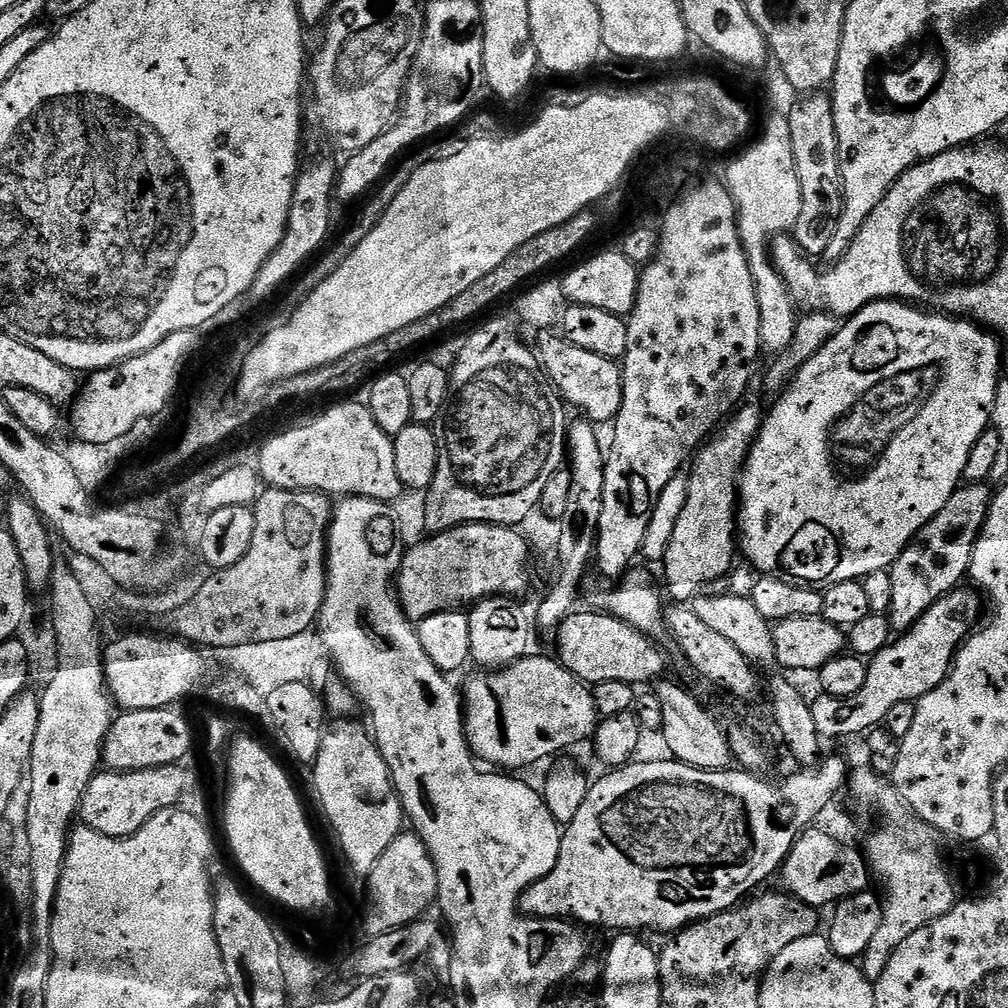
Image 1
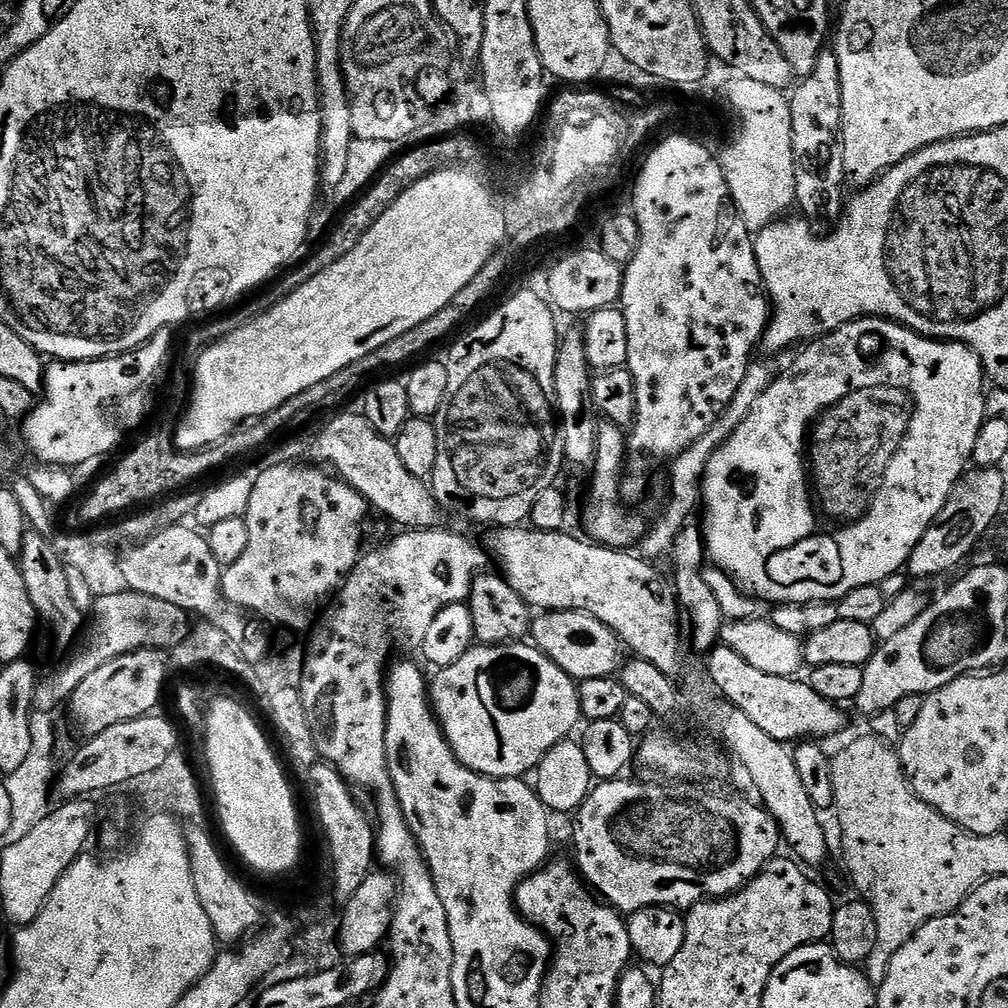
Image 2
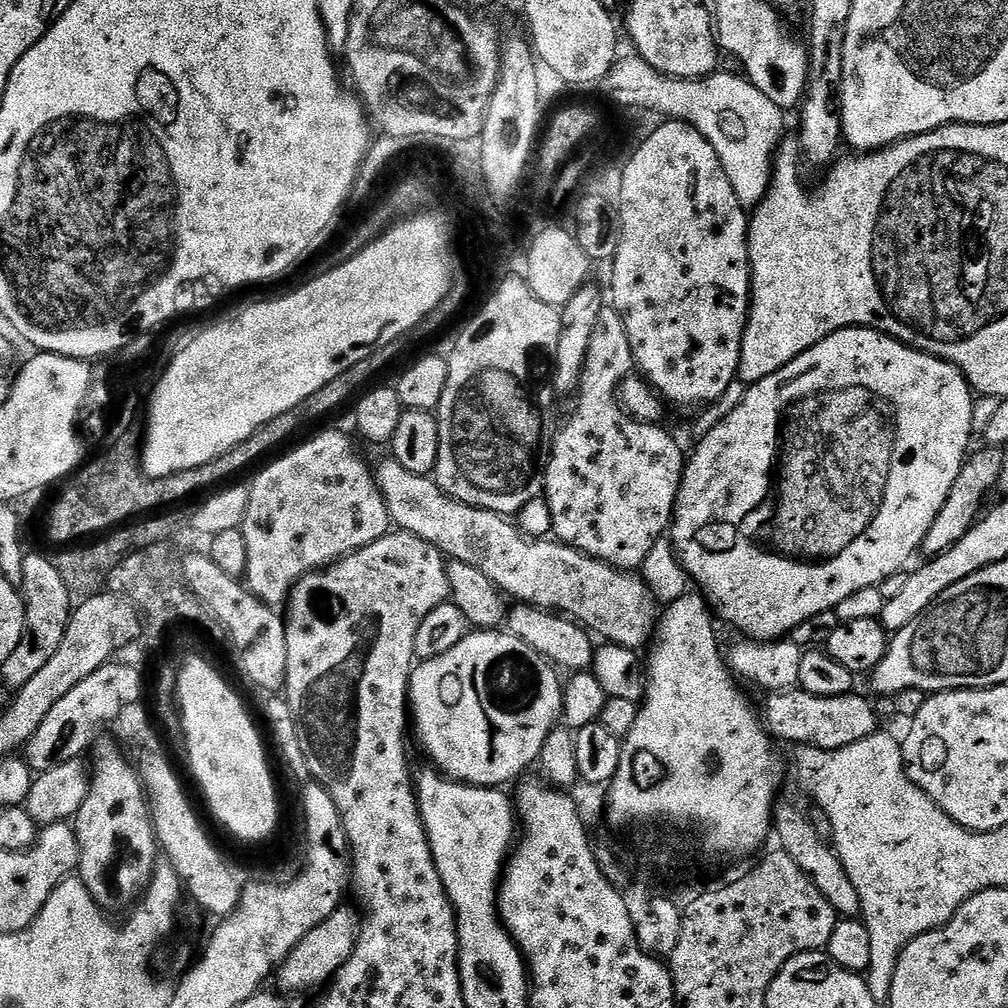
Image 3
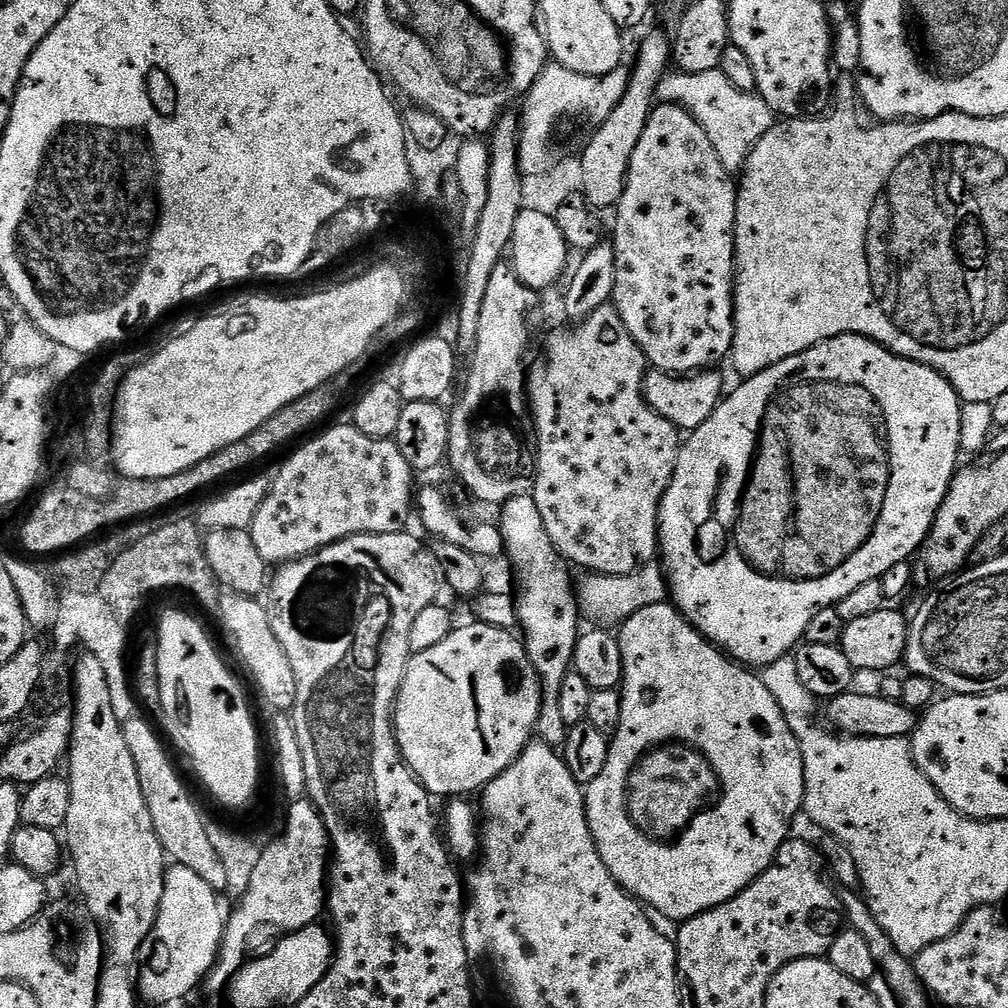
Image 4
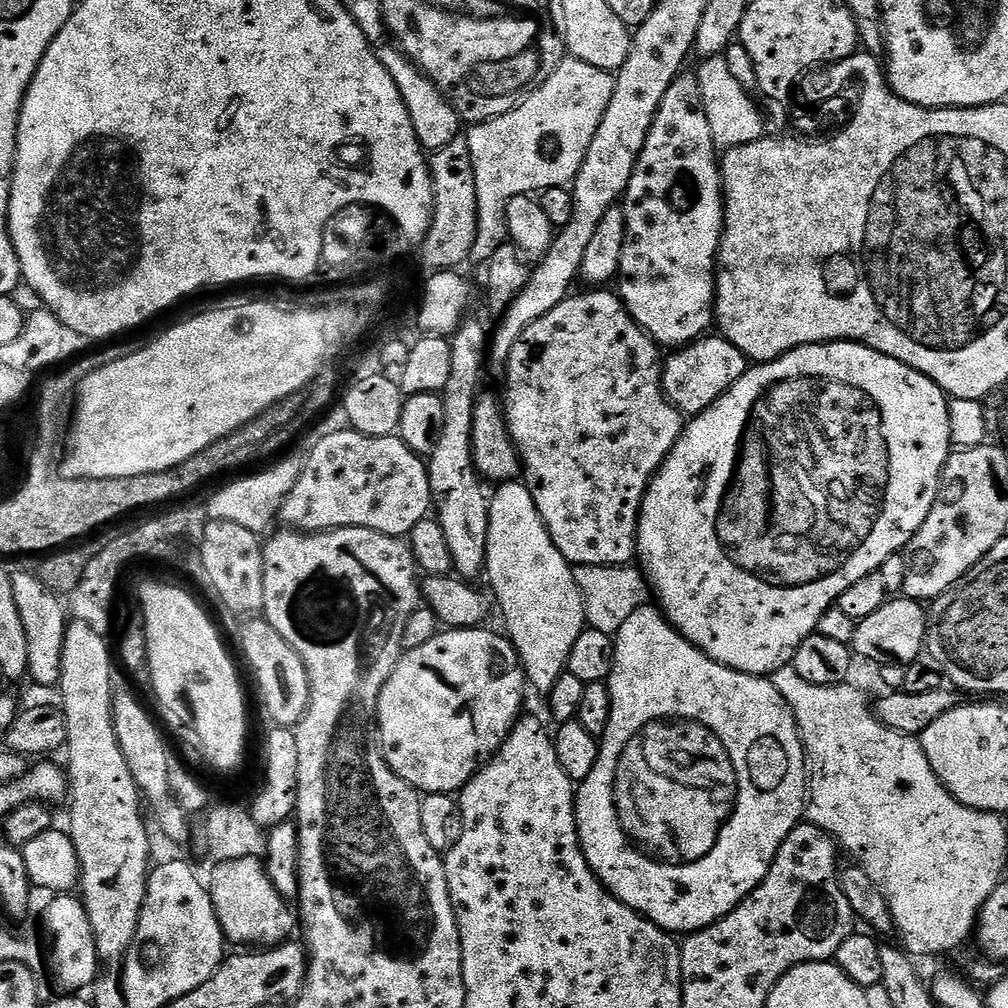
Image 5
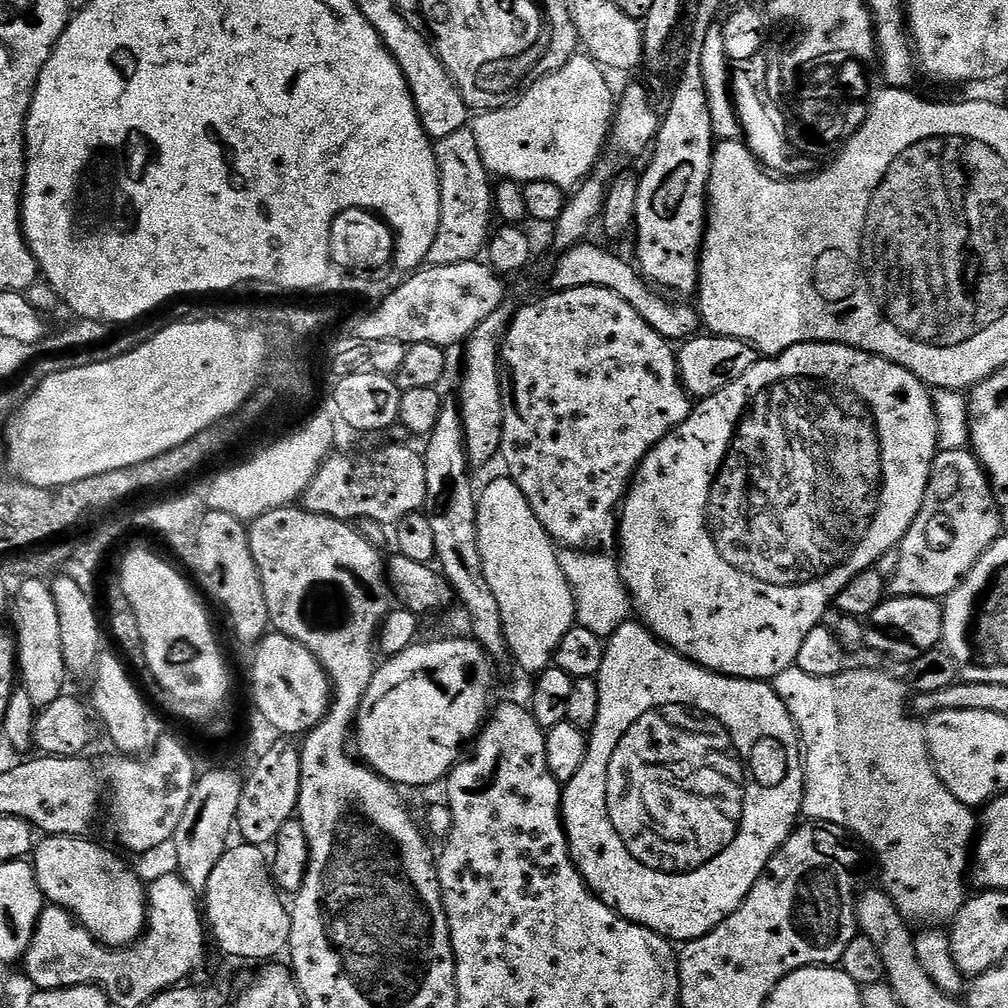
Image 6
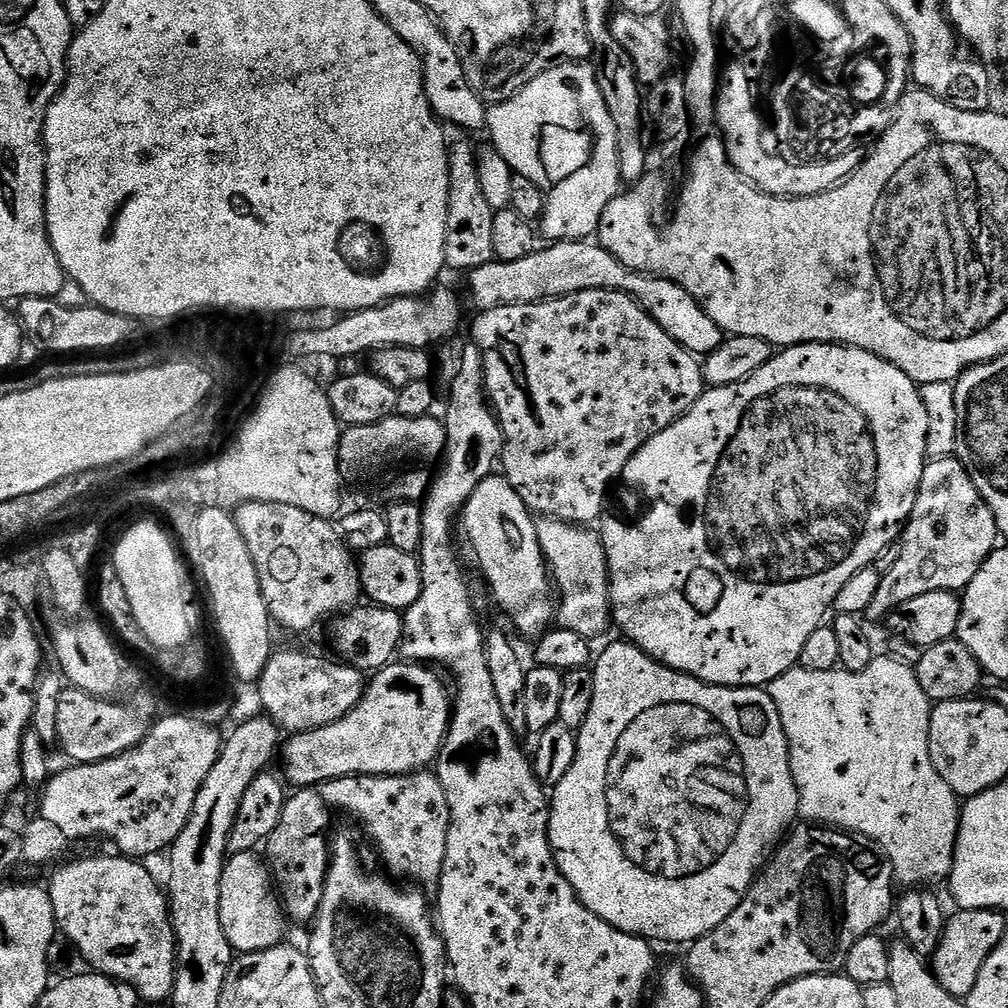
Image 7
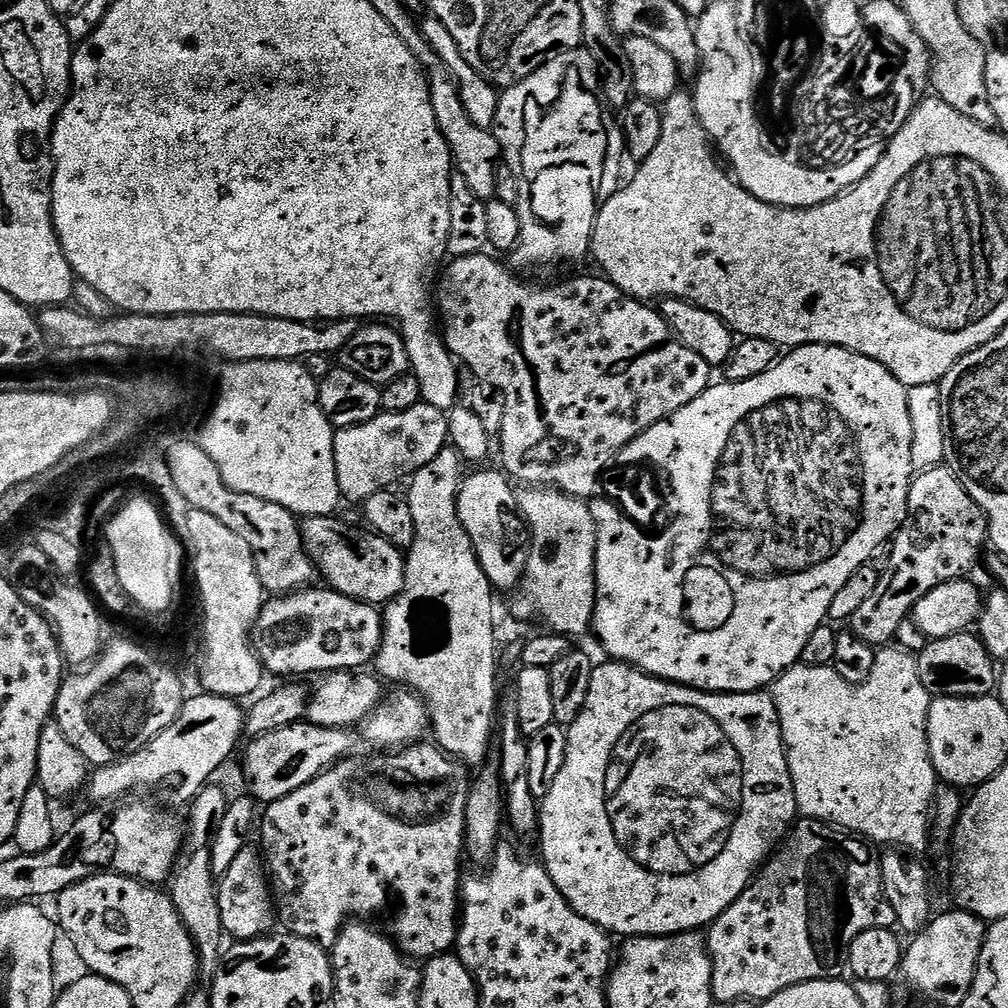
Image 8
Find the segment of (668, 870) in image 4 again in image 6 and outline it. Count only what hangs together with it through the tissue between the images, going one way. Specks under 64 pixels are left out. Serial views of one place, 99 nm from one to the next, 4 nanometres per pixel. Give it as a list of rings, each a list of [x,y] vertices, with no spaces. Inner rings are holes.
[[[629,622],[618,626],[614,635],[607,637],[604,645],[604,657],[602,658],[602,670],[594,678],[598,686],[598,718],[594,722],[591,732],[587,733],[588,749],[586,758],[582,766],[578,766],[578,774],[570,778],[563,785],[560,798],[560,815],[564,822],[564,832],[568,836],[568,849],[572,855],[572,861],[576,863],[576,869],[580,872],[580,877],[588,883],[592,893],[600,898],[606,906],[610,906],[618,913],[623,920],[629,920],[631,924],[637,924],[643,928],[649,928],[663,936],[669,942],[687,942],[697,940],[712,932],[726,919],[734,910],[738,910],[744,904],[744,899],[750,894],[750,890],[758,882],[758,878],[766,870],[766,866],[772,860],[774,853],[778,851],[792,835],[802,816],[804,807],[804,765],[802,763],[802,749],[800,746],[800,734],[796,731],[796,724],[792,721],[792,716],[786,710],[782,698],[772,689],[771,683],[763,680],[736,680],[733,676],[719,676],[709,668],[703,668],[700,664],[695,664],[692,660],[687,660],[682,654],[678,654],[667,644],[663,644],[650,629],[645,628],[639,622]],[[640,752],[648,752],[648,760],[644,758],[642,762],[646,764],[658,764],[666,766],[666,776],[664,780],[674,780],[674,784],[684,784],[686,790],[696,790],[696,802],[698,808],[694,810],[694,800],[690,796],[684,796],[676,790],[670,790],[666,796],[662,794],[660,810],[654,814],[656,824],[648,818],[640,818],[636,812],[632,818],[626,812],[626,800],[618,798],[616,794],[616,814],[610,812],[608,804],[604,806],[604,794],[606,794],[606,784],[610,778],[610,770],[614,764],[614,770],[618,774],[620,768],[624,768],[630,762],[638,762],[636,756]]]

